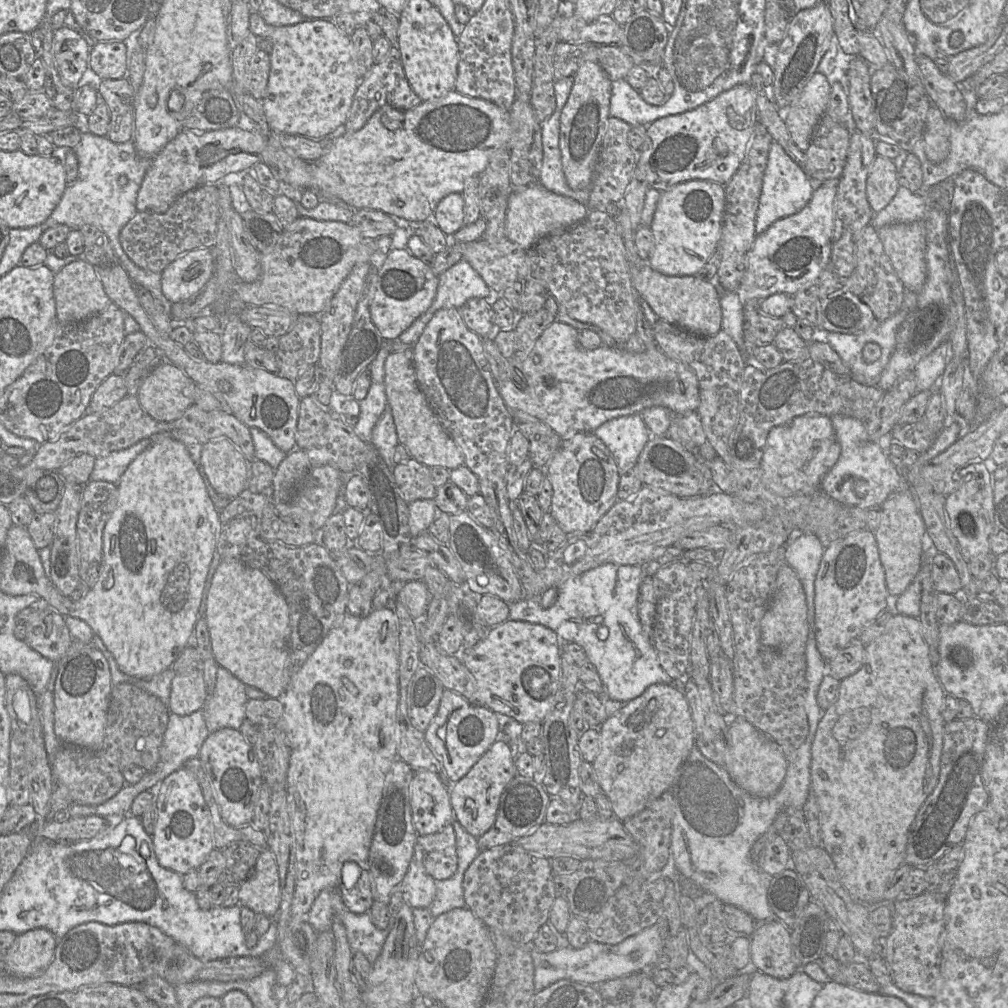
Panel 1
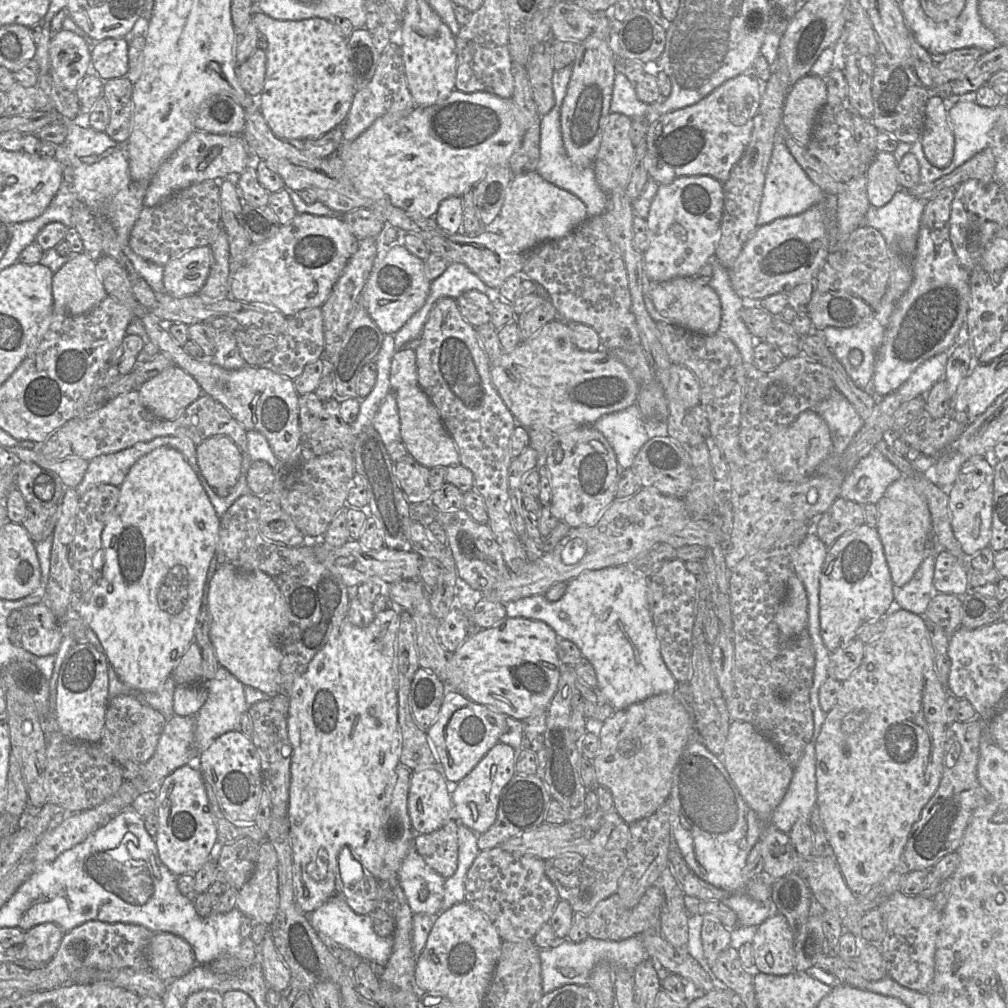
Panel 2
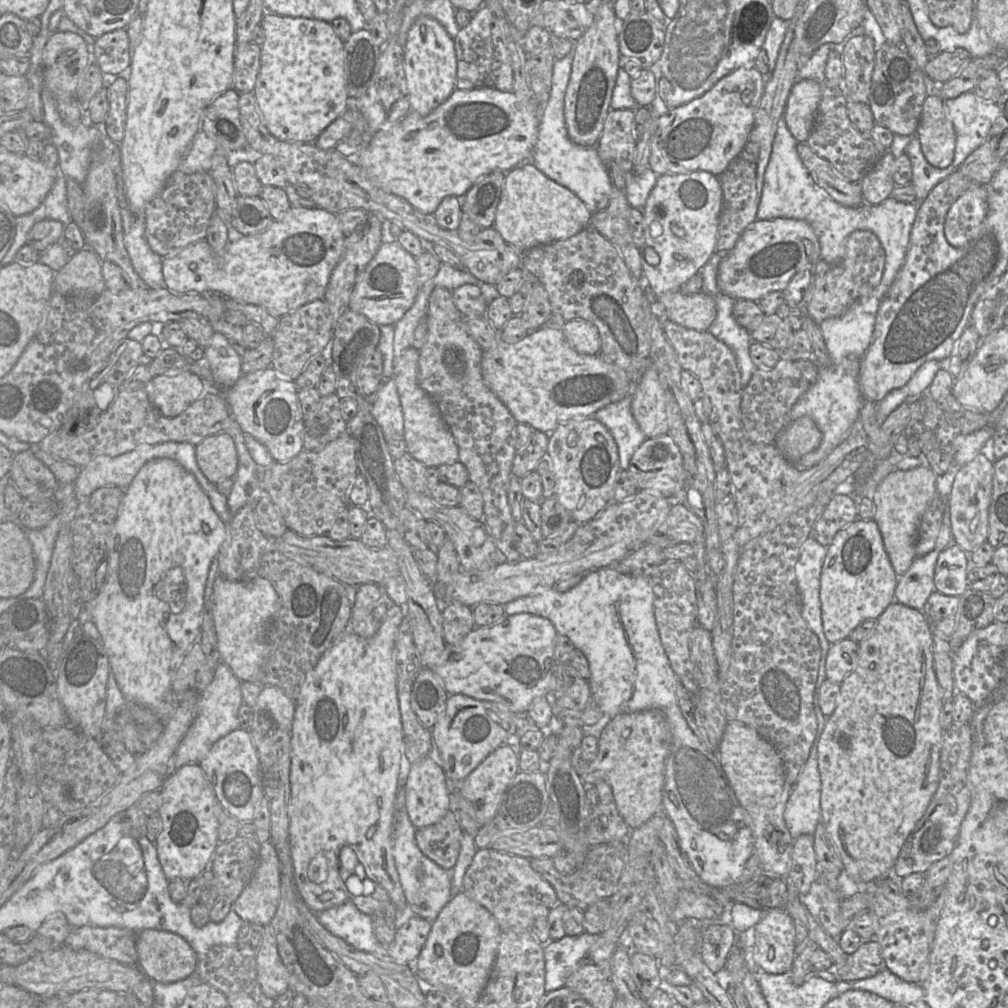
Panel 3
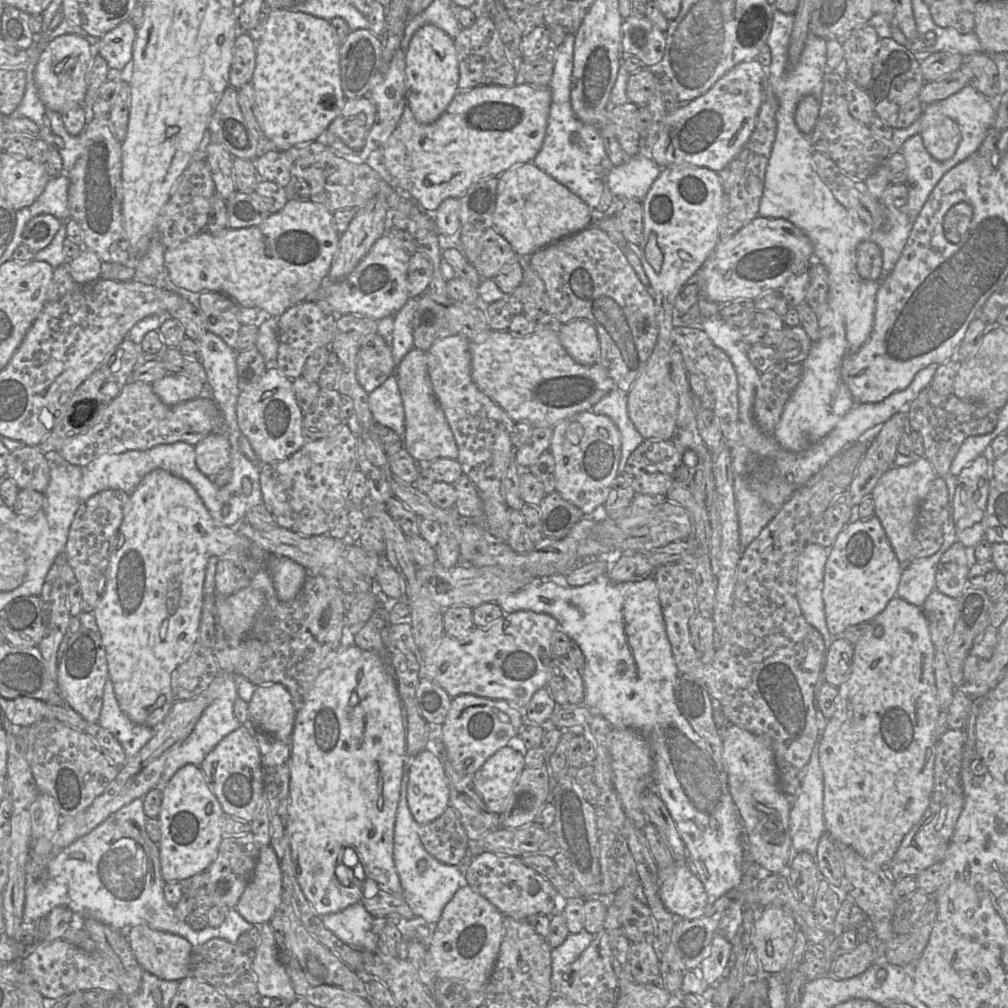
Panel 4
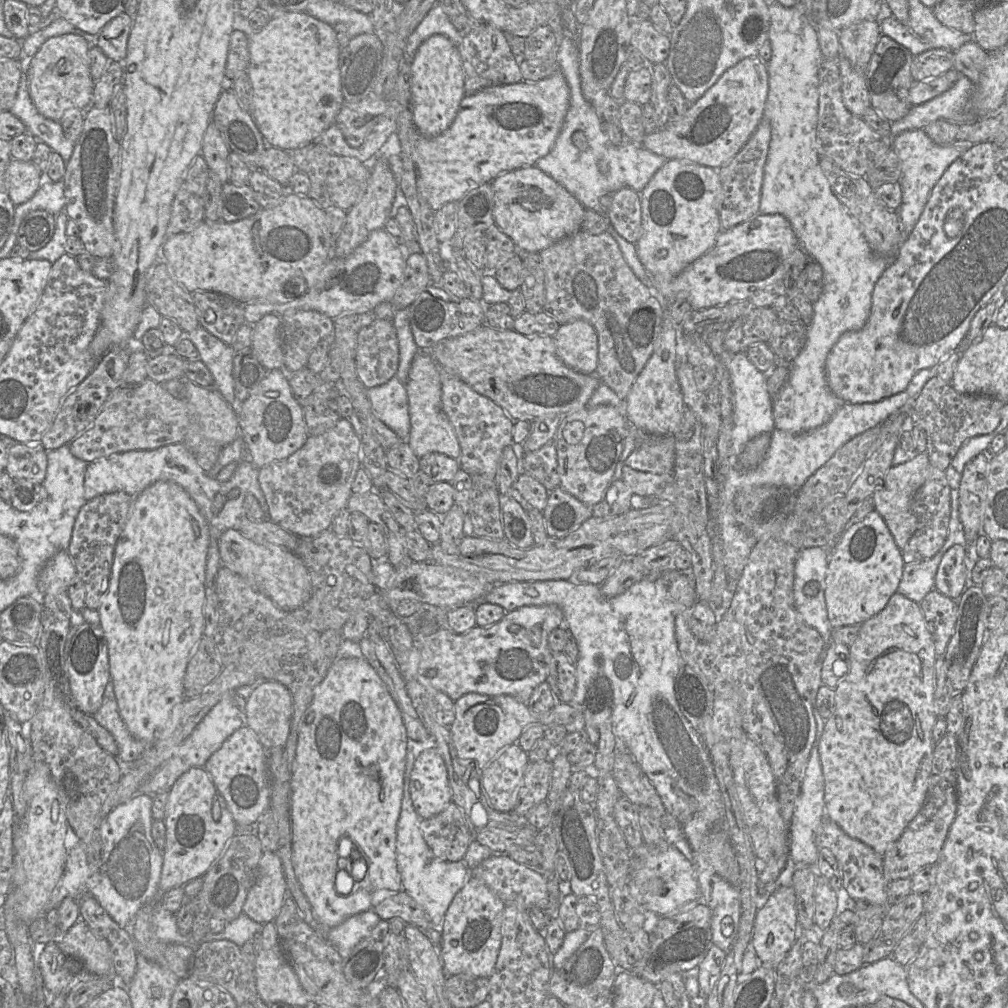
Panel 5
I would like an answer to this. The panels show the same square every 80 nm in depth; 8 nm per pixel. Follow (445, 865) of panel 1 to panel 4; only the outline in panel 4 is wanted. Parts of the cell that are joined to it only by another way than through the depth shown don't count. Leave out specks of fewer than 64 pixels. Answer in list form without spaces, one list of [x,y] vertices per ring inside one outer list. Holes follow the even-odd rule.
[[[450,805],[437,819],[420,825],[418,834],[425,850],[443,864],[457,866],[469,852],[465,829]]]

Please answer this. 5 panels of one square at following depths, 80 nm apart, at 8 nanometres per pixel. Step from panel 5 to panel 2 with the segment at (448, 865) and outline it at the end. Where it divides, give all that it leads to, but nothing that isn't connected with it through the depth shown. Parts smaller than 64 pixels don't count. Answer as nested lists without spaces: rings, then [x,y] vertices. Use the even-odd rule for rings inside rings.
[[[412,845],[399,870],[399,884],[403,889],[412,912],[436,916],[441,909],[444,898],[445,880],[445,878],[425,863],[414,845]]]

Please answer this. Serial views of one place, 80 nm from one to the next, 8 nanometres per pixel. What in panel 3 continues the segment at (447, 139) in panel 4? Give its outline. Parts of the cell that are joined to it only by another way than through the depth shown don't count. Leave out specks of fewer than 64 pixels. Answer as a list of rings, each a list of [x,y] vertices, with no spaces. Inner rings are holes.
[[[480,87],[468,91],[456,88],[450,97],[434,109],[429,115],[421,116],[417,112],[411,111],[402,120],[392,125],[387,125],[378,131],[371,139],[369,145],[359,153],[357,165],[364,171],[366,177],[373,184],[379,186],[386,192],[403,198],[421,213],[433,214],[444,198],[450,196],[463,198],[471,187],[486,175],[493,172],[509,172],[516,166],[530,160],[538,139],[541,110],[542,107],[536,101],[534,96],[517,96],[513,91],[502,92],[489,87]]]

